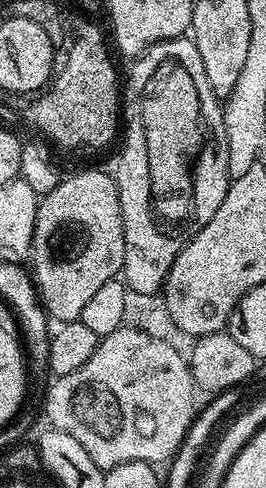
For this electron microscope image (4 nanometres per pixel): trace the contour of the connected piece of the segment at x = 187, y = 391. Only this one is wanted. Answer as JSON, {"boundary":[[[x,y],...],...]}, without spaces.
{"boundary":[[[122,325],[115,333],[104,336],[98,342],[95,353],[91,353],[89,360],[80,369],[75,369],[75,373],[56,376],[52,381],[54,383],[50,385],[49,392],[45,395],[44,415],[51,419],[52,426],[56,430],[71,433],[71,437],[75,437],[75,441],[79,441],[79,445],[83,445],[83,449],[87,449],[91,461],[95,461],[95,465],[99,465],[102,469],[123,465],[127,461],[139,461],[140,463],[152,463],[154,465],[168,464],[177,454],[177,450],[181,448],[181,442],[184,441],[185,434],[188,433],[189,426],[195,417],[195,410],[193,411],[195,386],[189,373],[186,356],[173,348],[166,339],[158,339],[156,334],[143,331],[140,327]]]}

